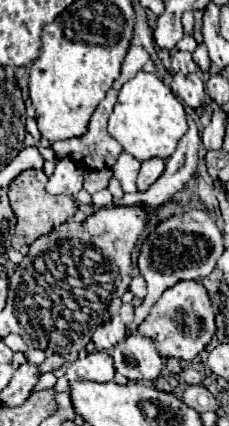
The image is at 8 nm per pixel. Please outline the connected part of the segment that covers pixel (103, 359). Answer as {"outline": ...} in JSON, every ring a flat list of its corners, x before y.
{"outline":[[90,352,86,356,80,356,76,362,72,362,66,372,58,378,54,390,68,392,70,382,76,380,92,380,92,382,110,382,114,378,114,364,112,356,108,352]]}

